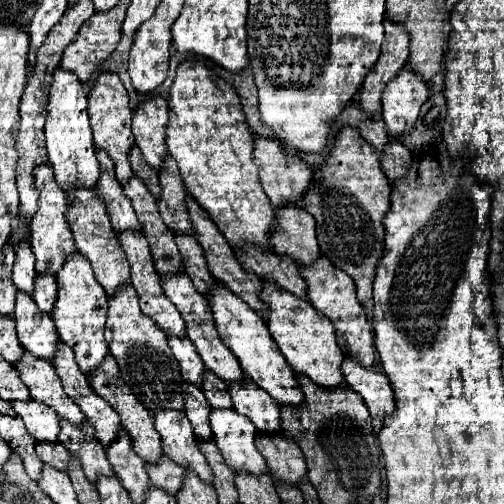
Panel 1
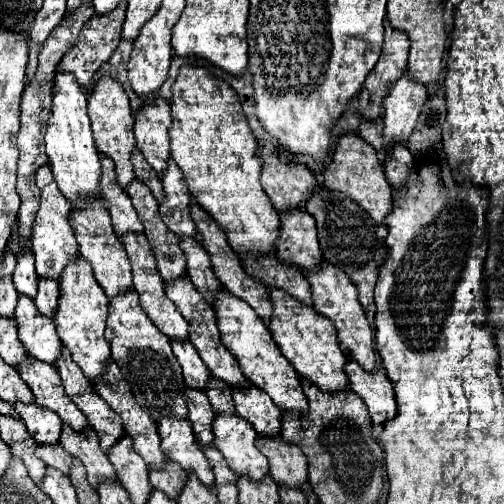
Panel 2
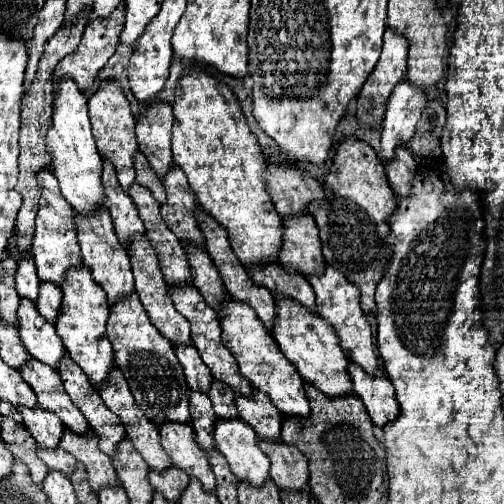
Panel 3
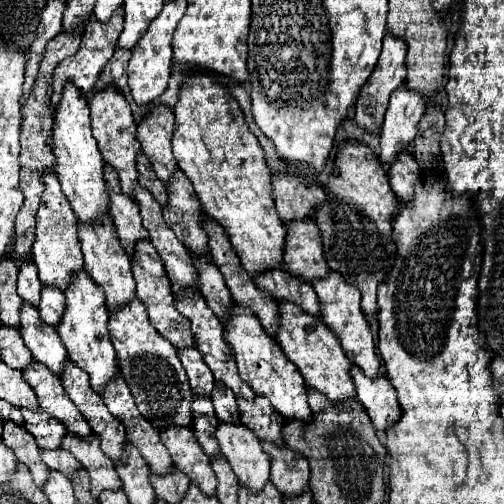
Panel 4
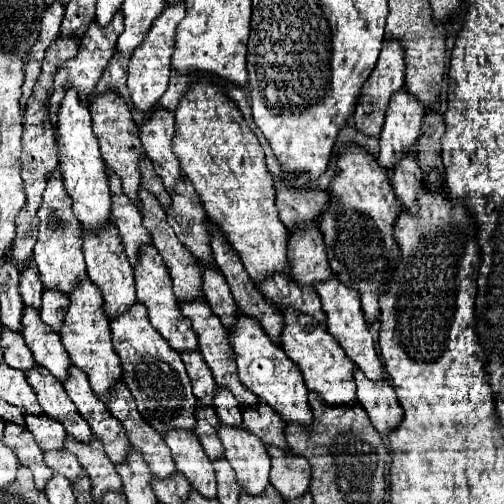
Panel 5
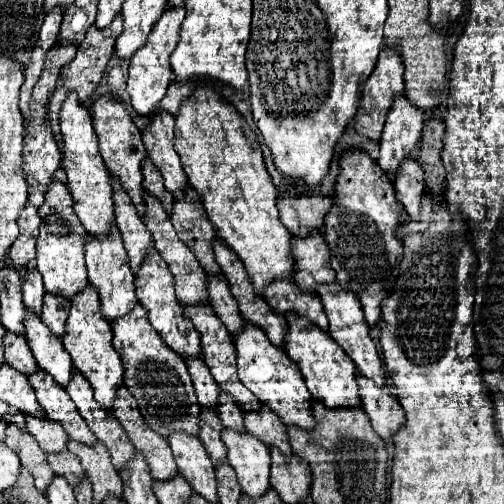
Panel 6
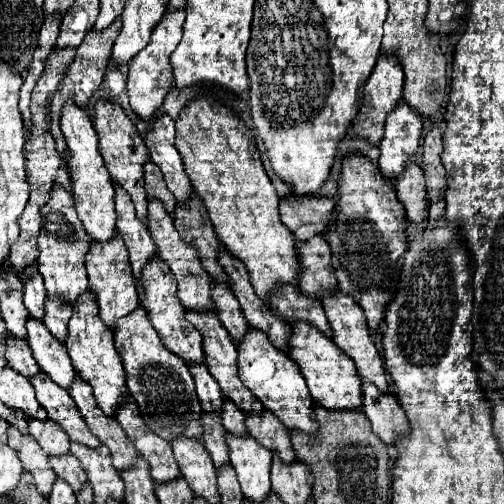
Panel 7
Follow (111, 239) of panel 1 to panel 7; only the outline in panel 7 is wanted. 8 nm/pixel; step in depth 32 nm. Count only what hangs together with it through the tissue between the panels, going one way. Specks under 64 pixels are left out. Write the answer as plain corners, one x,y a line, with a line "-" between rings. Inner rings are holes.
116,236
114,240
106,242
106,244
90,244
90,252
86,254
86,268
88,268
88,280
90,280
90,290
94,292
96,304
100,308
100,320
114,330
116,322
124,316
128,316
130,312
134,312
140,306
138,300
138,292
134,286
134,278
132,278
132,268
130,268
130,260
128,260
128,252
126,246
122,242
120,236

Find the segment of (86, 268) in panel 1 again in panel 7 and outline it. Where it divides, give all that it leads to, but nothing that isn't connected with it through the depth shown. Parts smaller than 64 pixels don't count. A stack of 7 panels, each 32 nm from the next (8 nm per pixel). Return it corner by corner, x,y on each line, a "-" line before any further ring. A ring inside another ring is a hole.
86,292
76,304
74,304
74,314
68,324
68,340
66,340
68,354
72,358
72,364
84,382
88,382
94,390
94,398
100,406
100,410
106,412
106,416
114,416
116,408
128,398
128,386
126,386
126,376
124,368
120,362
120,356
114,348
114,334
112,330
102,324
98,316
98,304
92,296
92,292

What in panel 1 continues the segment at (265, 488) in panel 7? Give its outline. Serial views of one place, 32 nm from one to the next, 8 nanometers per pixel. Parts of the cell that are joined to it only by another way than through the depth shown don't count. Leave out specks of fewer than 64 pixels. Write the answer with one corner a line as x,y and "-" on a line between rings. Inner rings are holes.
212,410
210,426
224,462
234,472
248,472
256,478
268,472
264,456
254,446
256,428
250,420
234,410

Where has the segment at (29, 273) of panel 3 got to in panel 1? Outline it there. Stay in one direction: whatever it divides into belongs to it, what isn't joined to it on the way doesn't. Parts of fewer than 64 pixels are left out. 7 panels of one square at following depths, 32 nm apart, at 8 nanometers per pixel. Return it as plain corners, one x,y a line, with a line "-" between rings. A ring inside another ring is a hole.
22,242
16,250
16,264
12,270
12,280
20,292
26,292
32,296
34,280
36,280
36,270
34,270
34,256
32,250
26,242

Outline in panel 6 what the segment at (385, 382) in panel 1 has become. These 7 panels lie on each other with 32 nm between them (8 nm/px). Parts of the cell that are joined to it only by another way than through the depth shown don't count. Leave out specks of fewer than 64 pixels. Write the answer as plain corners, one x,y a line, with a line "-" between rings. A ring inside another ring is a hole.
358,374
358,384
360,384
362,408
368,414
374,432
384,442
390,442
392,436
404,428
406,416
404,416
402,406
384,388
378,388
372,380
360,374

